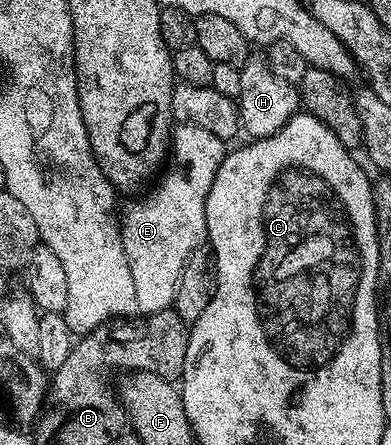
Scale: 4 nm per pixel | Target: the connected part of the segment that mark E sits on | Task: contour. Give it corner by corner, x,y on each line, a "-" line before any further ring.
175,125
162,183
155,188
151,198
138,198
127,204
126,211
121,211
124,256
128,256
128,269
132,271
139,315
155,314
173,307
188,256
192,256
194,250
203,249
207,241
208,192
212,192
212,180
216,180
216,172
227,153
227,143
205,128

